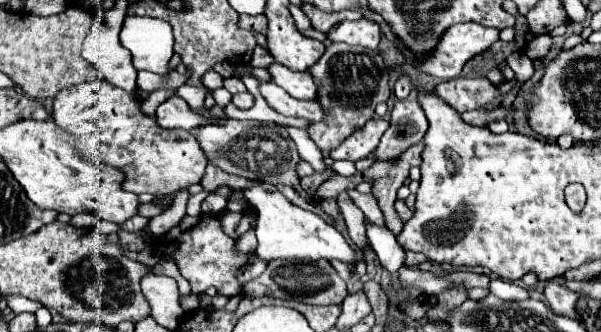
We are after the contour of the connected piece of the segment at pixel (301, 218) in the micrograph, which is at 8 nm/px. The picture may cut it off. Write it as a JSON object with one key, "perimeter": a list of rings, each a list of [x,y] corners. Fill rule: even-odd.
{"perimeter":[[[257,184],[253,188],[247,188],[247,198],[253,204],[255,212],[257,212],[257,254],[271,262],[277,258],[285,258],[285,260],[341,260],[347,264],[355,264],[355,250],[347,244],[347,240],[343,238],[343,234],[327,224],[319,214],[311,212],[311,210],[303,210],[295,204],[291,204],[275,186],[271,184]]]}

